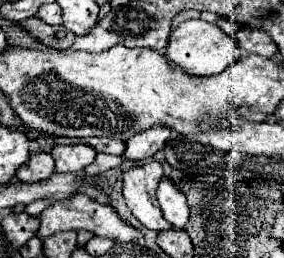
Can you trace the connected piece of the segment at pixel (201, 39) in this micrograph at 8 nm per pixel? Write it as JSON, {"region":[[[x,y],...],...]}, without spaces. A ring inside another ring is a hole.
{"region":[[[185,20],[171,32],[165,56],[169,62],[185,68],[185,72],[193,76],[209,76],[211,72],[221,72],[233,64],[239,58],[239,46],[217,24],[205,20]]]}

